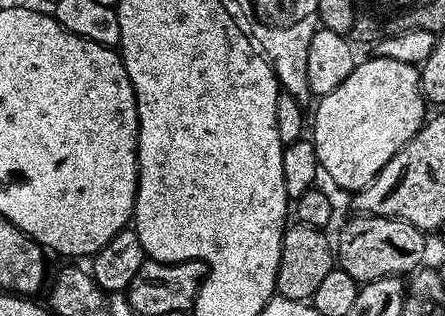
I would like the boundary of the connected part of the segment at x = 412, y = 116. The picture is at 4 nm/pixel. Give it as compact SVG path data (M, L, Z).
M371 56L368 62L360 61L349 72L345 84L333 88L333 92L322 95L318 99L315 110L315 134L313 141L317 160L324 175L328 174L343 190L358 192L364 190L373 179L393 160L393 156L407 143L423 125L425 99L423 87L419 84L420 71L409 64L401 64L401 60L389 60Z

